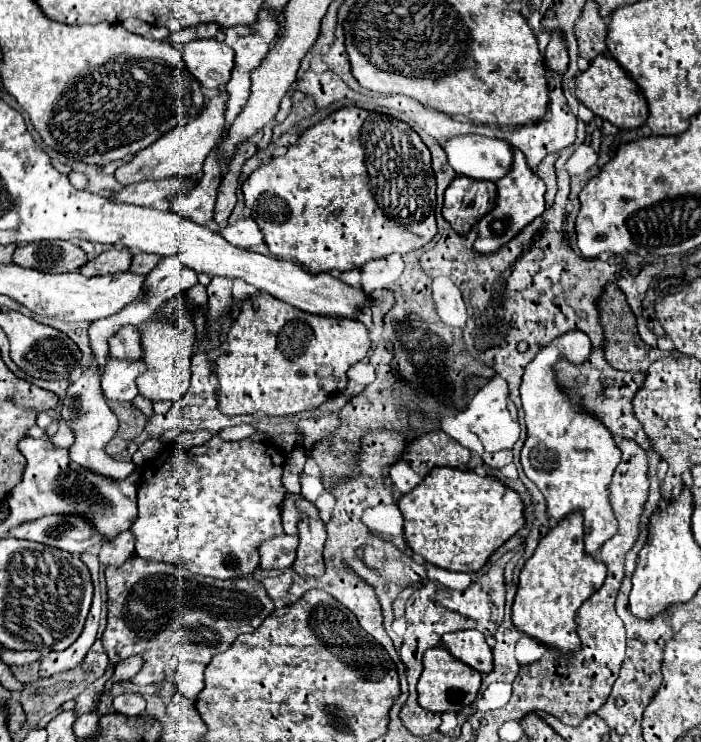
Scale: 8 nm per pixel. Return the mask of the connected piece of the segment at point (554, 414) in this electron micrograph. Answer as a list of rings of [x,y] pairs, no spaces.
[[[566,332],[552,344],[542,348],[538,356],[526,366],[520,386],[520,398],[526,414],[528,438],[524,442],[520,462],[526,476],[538,486],[546,498],[546,516],[552,522],[564,520],[572,512],[584,516],[584,546],[586,554],[594,554],[610,536],[614,536],[618,524],[608,504],[608,486],[614,468],[620,462],[620,450],[612,434],[600,420],[586,414],[586,410],[568,402],[564,392],[558,392],[552,366],[560,356],[574,364],[580,364],[590,354],[590,338],[580,332]]]

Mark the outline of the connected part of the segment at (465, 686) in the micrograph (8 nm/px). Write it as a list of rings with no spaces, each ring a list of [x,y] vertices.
[[[442,646],[430,648],[424,654],[424,672],[418,680],[418,704],[430,712],[440,712],[440,714],[446,710],[452,710],[452,712],[464,710],[476,700],[480,682],[482,682],[480,672],[466,666],[458,658],[454,658],[450,652],[446,652],[446,648]]]

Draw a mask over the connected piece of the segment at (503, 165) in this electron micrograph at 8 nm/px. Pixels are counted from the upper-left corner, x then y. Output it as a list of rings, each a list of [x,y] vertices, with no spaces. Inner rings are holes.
[[[456,136],[444,144],[448,164],[458,176],[496,182],[510,172],[514,154],[506,140],[488,136]]]

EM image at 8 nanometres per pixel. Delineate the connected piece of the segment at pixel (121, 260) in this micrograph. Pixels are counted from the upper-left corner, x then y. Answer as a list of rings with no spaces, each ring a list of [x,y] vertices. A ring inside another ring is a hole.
[[[108,250],[102,252],[98,258],[90,260],[86,266],[80,268],[84,276],[104,276],[104,274],[114,274],[114,272],[128,272],[130,270],[132,256],[128,250]]]

